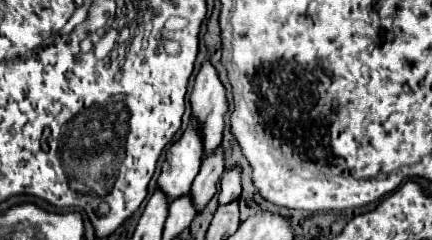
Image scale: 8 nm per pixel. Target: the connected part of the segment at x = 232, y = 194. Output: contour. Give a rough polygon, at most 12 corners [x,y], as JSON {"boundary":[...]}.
{"boundary":[[239,169],[221,179],[219,205],[235,201],[241,193]]}

